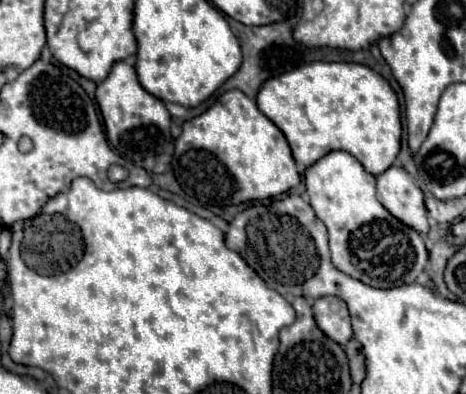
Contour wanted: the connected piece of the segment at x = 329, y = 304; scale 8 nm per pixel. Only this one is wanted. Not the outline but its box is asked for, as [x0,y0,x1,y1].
[313,297,353,347]

